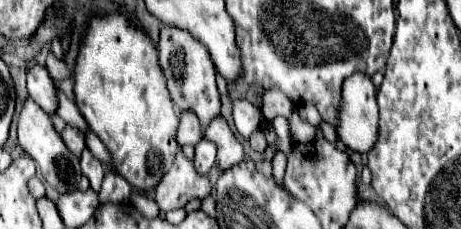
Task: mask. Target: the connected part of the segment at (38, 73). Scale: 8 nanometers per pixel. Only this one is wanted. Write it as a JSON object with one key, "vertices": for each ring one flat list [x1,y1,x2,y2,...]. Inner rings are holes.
{"vertices":[[35,65,29,69,27,73,27,91,31,95,31,99,47,113,51,111,51,115,57,111,57,89,53,85,53,79,49,77,47,69,41,65]]}

